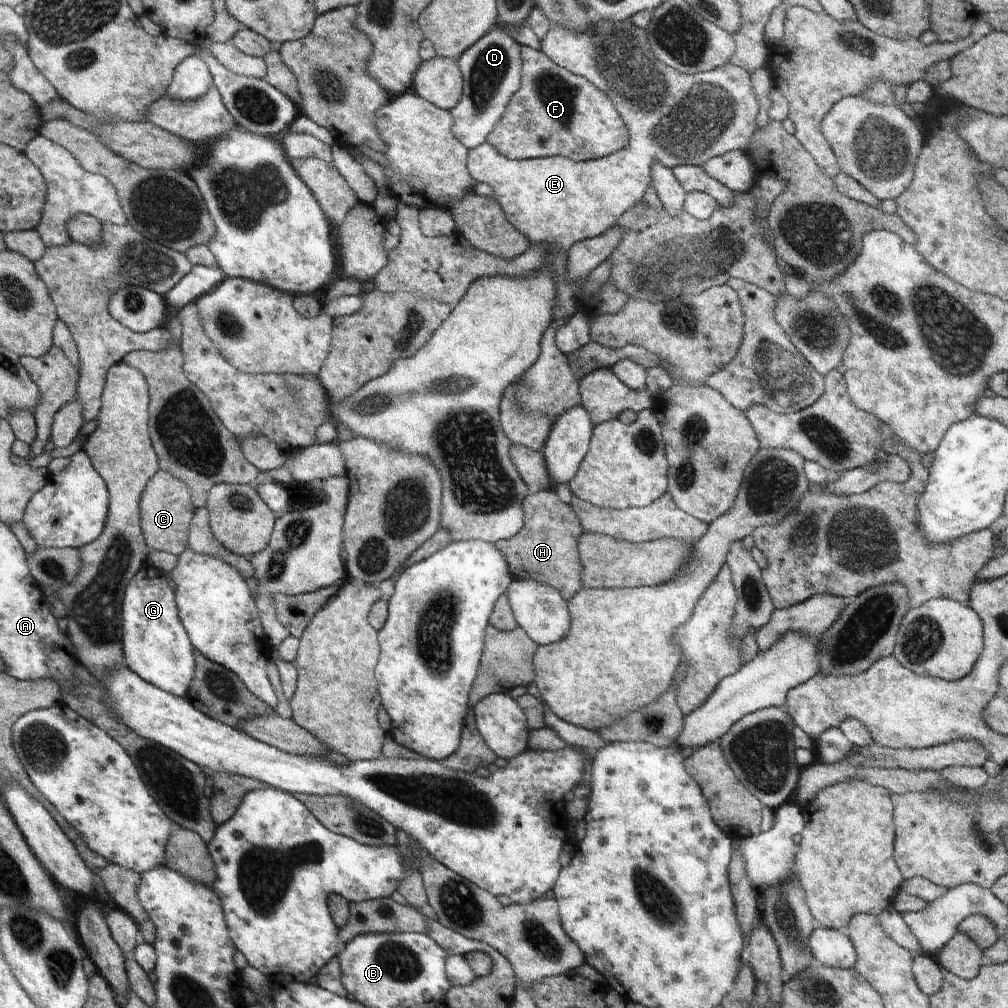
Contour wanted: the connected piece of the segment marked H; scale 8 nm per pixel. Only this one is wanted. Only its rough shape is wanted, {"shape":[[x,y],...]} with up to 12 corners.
{"shape":[[524,497],[522,530],[493,545],[514,579],[583,588],[572,507]]}

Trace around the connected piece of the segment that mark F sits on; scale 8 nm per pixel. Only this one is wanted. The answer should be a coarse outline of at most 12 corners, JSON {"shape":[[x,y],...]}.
{"shape":[[523,46],[520,88],[486,137],[521,161],[628,144],[584,77]]}

